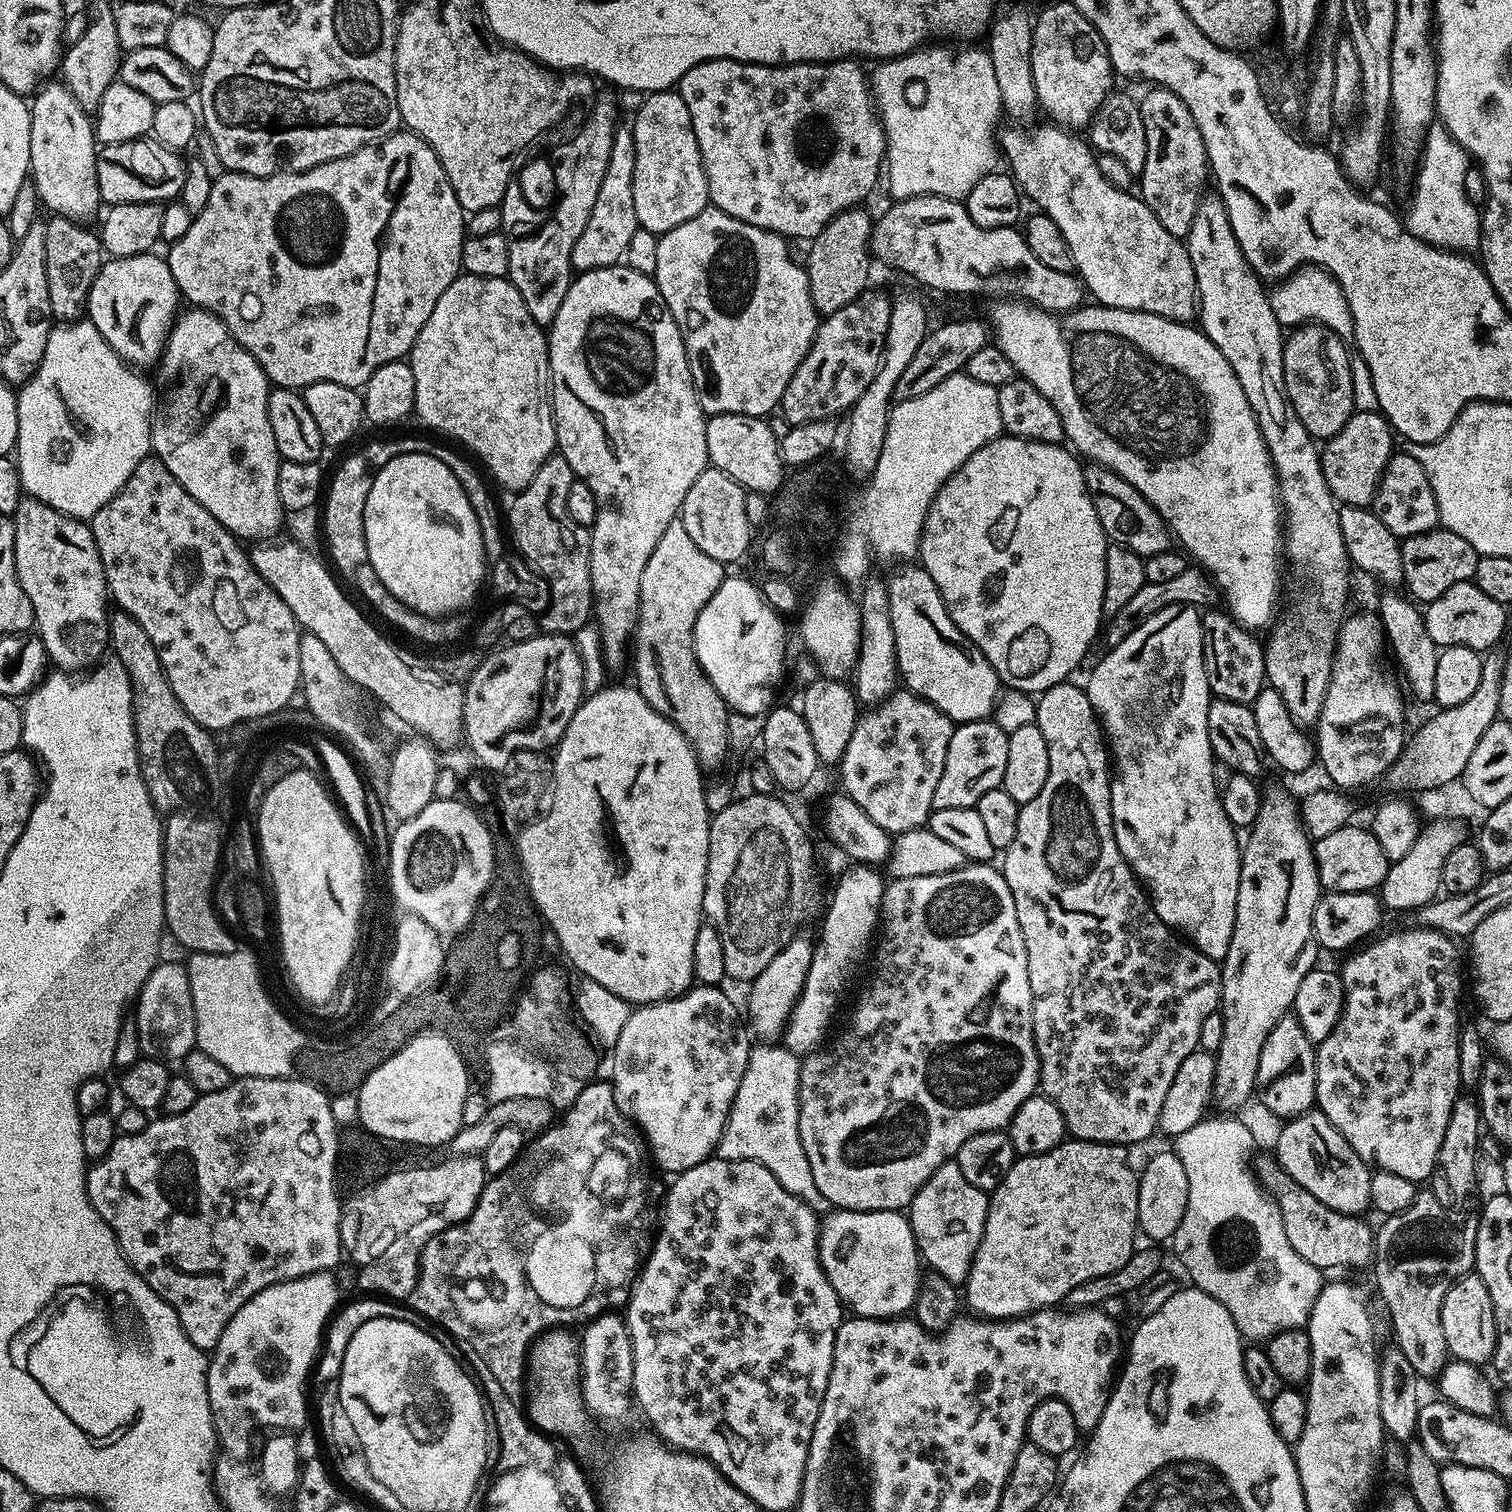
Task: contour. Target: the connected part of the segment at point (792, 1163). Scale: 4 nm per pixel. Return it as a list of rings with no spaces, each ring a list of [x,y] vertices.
[[[784,1046],[756,1047],[748,1053],[746,1074],[742,1074],[738,1094],[728,1115],[728,1124],[724,1127],[720,1143],[716,1146],[715,1155],[722,1160],[753,1160],[766,1166],[766,1170],[770,1170],[770,1174],[778,1178],[778,1182],[788,1193],[797,1196],[805,1205],[812,1204],[815,1200],[819,1201],[821,1195],[818,1186],[814,1186],[814,1170],[810,1170],[810,1162],[806,1158],[806,1150],[802,1150],[798,1134],[797,1110],[800,1103],[796,1094],[800,1089],[800,1060],[797,1053],[789,1052]]]

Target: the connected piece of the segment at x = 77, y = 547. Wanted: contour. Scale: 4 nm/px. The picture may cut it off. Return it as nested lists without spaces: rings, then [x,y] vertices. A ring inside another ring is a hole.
[[[21,499],[14,513],[16,526],[16,577],[20,579],[26,598],[32,603],[34,628],[38,639],[48,652],[48,659],[53,665],[65,668],[68,672],[80,672],[83,668],[91,669],[110,648],[110,593],[104,577],[102,558],[98,554],[98,546],[94,542],[91,527],[83,520],[67,516],[65,512],[54,510],[41,500]]]

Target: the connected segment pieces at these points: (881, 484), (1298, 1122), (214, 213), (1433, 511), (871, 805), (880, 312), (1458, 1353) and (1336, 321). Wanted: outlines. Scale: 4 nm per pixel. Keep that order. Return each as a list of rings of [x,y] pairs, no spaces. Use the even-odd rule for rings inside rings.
[[[964,372],[946,377],[941,385],[920,397],[894,404],[888,414],[881,458],[872,476],[876,487],[872,491],[871,533],[876,544],[896,548],[896,556],[908,552],[913,542],[919,544],[924,515],[940,487],[968,457],[1001,432],[996,389],[974,382]]]
[[[1313,1110],[1283,1125],[1280,1137],[1276,1140],[1275,1159],[1279,1167],[1286,1170],[1287,1179],[1298,1182],[1318,1202],[1330,1210],[1351,1218],[1359,1217],[1360,1212],[1369,1211],[1372,1195],[1370,1182],[1372,1172],[1369,1165],[1346,1142],[1343,1134],[1324,1117],[1323,1112]]]
[[[397,130],[375,146],[360,148],[354,154],[343,156],[337,160],[331,160],[325,164],[319,164],[313,168],[307,168],[305,172],[275,172],[273,176],[247,176],[241,172],[225,171],[223,175],[220,177],[217,175],[213,179],[210,198],[206,202],[206,206],[202,211],[195,213],[194,219],[186,230],[186,234],[180,239],[179,243],[171,245],[171,248],[168,250],[169,253],[167,252],[166,254],[166,259],[170,270],[174,274],[174,282],[180,287],[181,297],[187,303],[189,300],[192,303],[190,305],[195,306],[197,309],[215,316],[223,324],[224,329],[227,330],[236,344],[251,354],[256,360],[257,366],[261,368],[265,376],[268,377],[275,387],[303,390],[317,384],[337,384],[338,386],[360,390],[363,389],[368,379],[382,366],[396,361],[403,361],[411,353],[414,342],[422,330],[422,326],[426,326],[430,314],[434,314],[434,306],[438,306],[438,298],[442,298],[442,294],[446,294],[446,290],[454,283],[456,277],[461,275],[462,265],[460,259],[462,258],[462,250],[466,243],[466,213],[464,207],[458,202],[458,198],[454,194],[454,186],[450,186],[450,182],[442,170],[442,162],[436,157],[432,147],[423,138],[416,135],[415,132]]]
[[[1397,451],[1388,460],[1380,475],[1376,495],[1372,497],[1370,508],[1397,538],[1417,536],[1431,532],[1440,524],[1440,511],[1436,505],[1437,489],[1428,481],[1428,472],[1408,452]]]
[[[893,690],[889,692],[887,696],[879,701],[879,703],[875,706],[869,707],[867,711],[868,713],[866,713],[865,716],[863,713],[863,715],[857,719],[856,729],[850,738],[850,746],[846,746],[846,754],[840,760],[838,765],[840,776],[844,779],[843,791],[879,828],[891,835],[897,836],[902,832],[908,832],[910,829],[923,827],[933,811],[932,802],[934,791],[935,787],[938,786],[940,777],[942,776],[942,769],[946,766],[946,754],[948,753],[950,742],[952,741],[954,721],[944,712],[939,712],[939,710],[928,700],[924,700],[921,696],[916,695],[916,693],[907,690]]]
[[[866,290],[857,300],[842,306],[842,310],[819,321],[810,350],[780,399],[779,407],[784,408],[789,425],[831,420],[839,417],[839,412],[847,413],[874,382],[884,356],[894,304],[882,293],[872,291]]]
[[[1461,1275],[1448,1290],[1442,1304],[1442,1334],[1446,1338],[1449,1353],[1461,1364],[1484,1366],[1487,1360],[1489,1363],[1495,1357],[1498,1339],[1496,1314],[1490,1290],[1486,1290],[1479,1276]]]
[[[1300,266],[1287,278],[1281,279],[1276,289],[1271,289],[1270,299],[1276,320],[1282,326],[1292,326],[1297,322],[1325,324],[1345,342],[1355,341],[1352,311],[1346,302],[1340,283],[1319,266]]]

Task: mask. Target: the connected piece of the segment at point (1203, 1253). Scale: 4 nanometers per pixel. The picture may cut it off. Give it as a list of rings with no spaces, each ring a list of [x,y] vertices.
[[[1224,1118],[1221,1124],[1195,1124],[1181,1136],[1175,1137],[1174,1151],[1186,1170],[1186,1178],[1190,1182],[1190,1198],[1186,1202],[1186,1214],[1182,1214],[1182,1222],[1170,1247],[1176,1251],[1182,1267],[1195,1287],[1210,1294],[1226,1310],[1230,1310],[1232,1321],[1241,1337],[1252,1342],[1264,1342],[1279,1335],[1280,1332],[1300,1330],[1308,1323],[1312,1315],[1312,1307],[1320,1297],[1322,1289],[1321,1269],[1315,1268],[1294,1246],[1290,1246],[1290,1238],[1286,1238],[1284,1218],[1279,1207],[1272,1204],[1260,1193],[1257,1181],[1244,1173],[1244,1148],[1252,1144],[1252,1132],[1236,1118]]]

